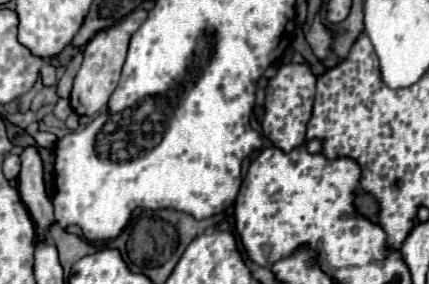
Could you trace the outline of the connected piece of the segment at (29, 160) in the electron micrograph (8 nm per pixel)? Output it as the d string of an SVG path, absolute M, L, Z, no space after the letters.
M35 145L25 147L21 153L21 173L17 183L21 201L27 205L33 221L39 227L39 237L43 239L47 233L47 227L53 223L53 203L49 201L45 193L43 183L43 163L39 157L39 151Z

